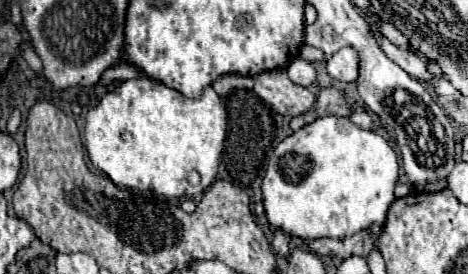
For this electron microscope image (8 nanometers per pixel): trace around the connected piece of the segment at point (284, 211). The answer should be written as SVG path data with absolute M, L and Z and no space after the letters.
M322 117L310 125L304 125L290 137L286 137L272 153L266 175L262 179L262 201L268 223L282 229L288 235L304 241L312 239L344 239L372 223L384 223L386 213L394 201L394 185L398 181L398 159L388 141L374 133L354 125L348 117Z

